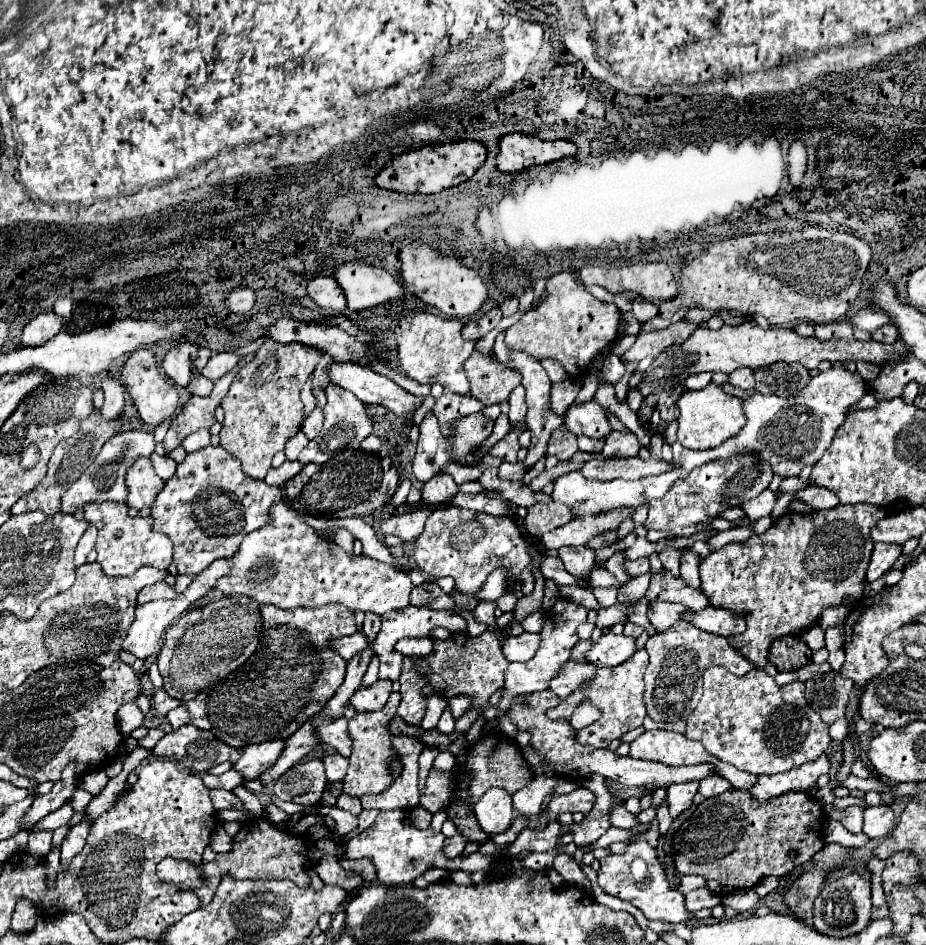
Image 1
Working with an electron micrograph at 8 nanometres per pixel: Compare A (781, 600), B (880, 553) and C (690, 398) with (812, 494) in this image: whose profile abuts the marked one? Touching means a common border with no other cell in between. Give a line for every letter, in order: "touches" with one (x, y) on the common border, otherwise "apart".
A: touches (825, 509)
B: apart
C: apart

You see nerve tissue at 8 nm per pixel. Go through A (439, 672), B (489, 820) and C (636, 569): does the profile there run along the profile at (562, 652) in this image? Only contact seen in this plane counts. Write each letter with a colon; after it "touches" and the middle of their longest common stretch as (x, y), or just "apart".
A: touches (504, 676)
B: apart
C: apart

